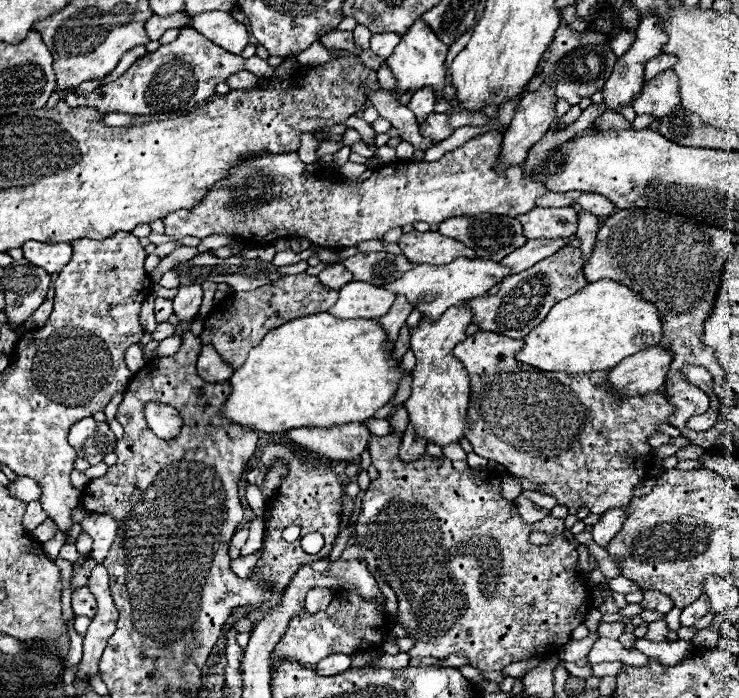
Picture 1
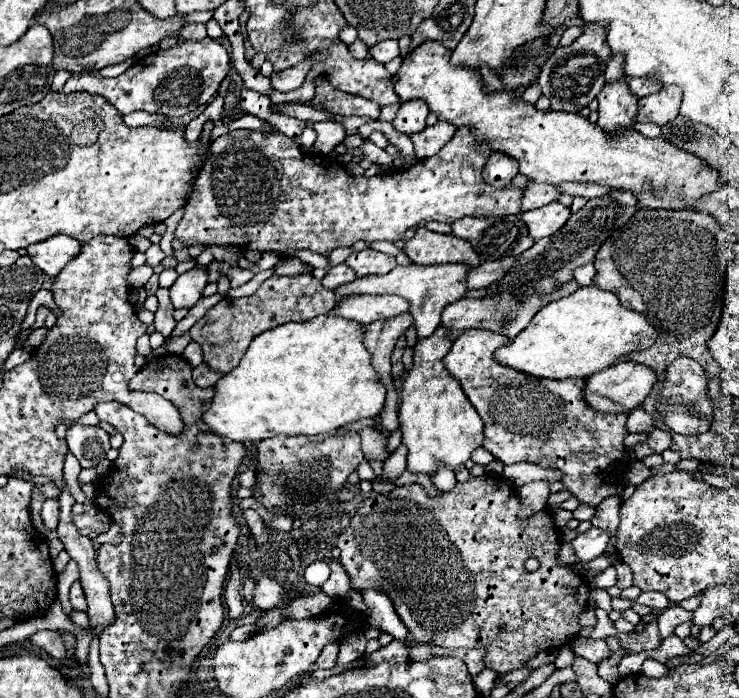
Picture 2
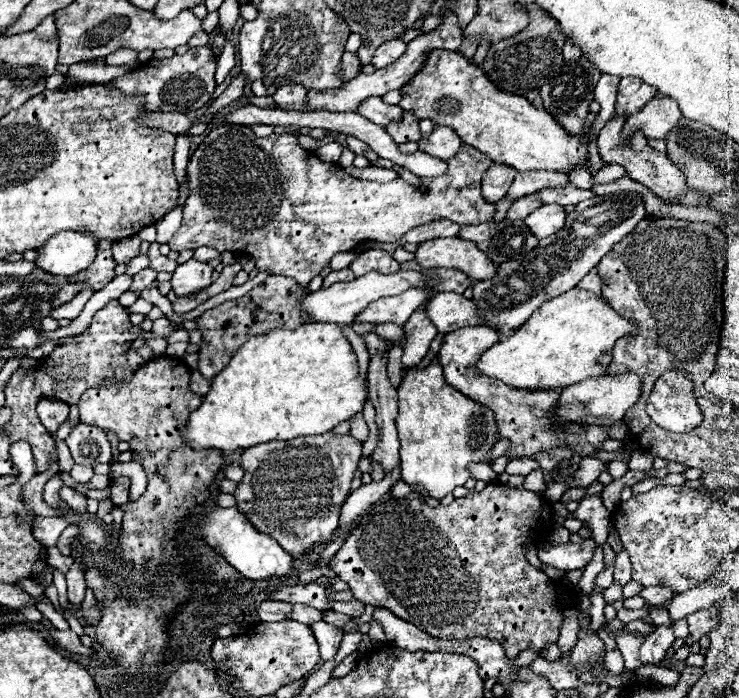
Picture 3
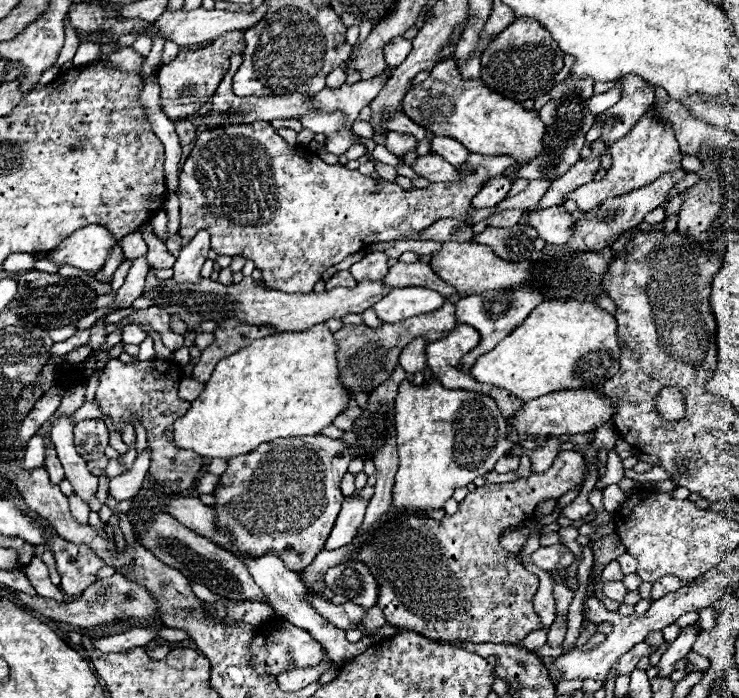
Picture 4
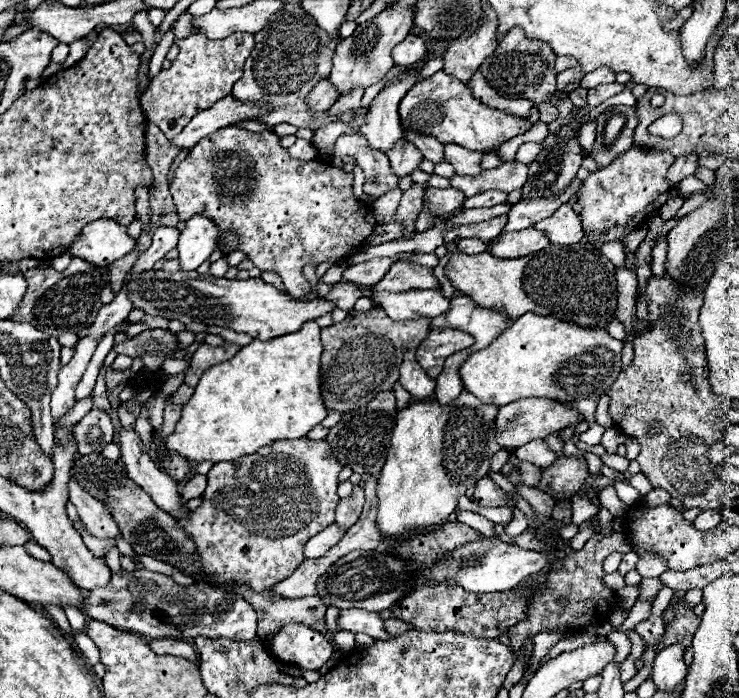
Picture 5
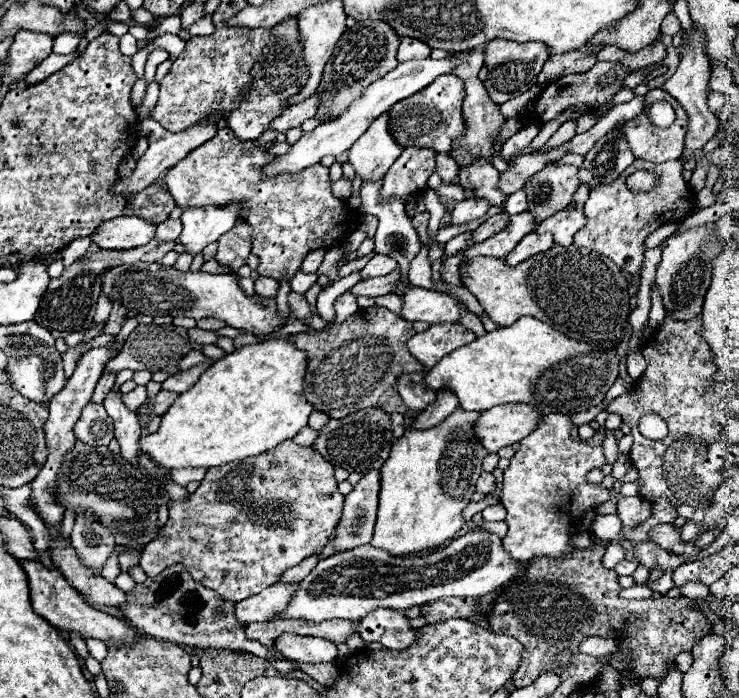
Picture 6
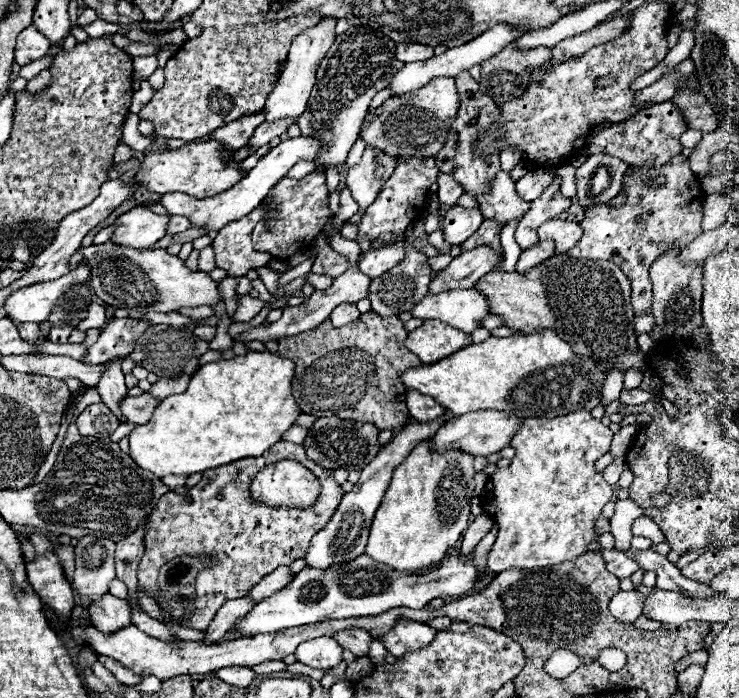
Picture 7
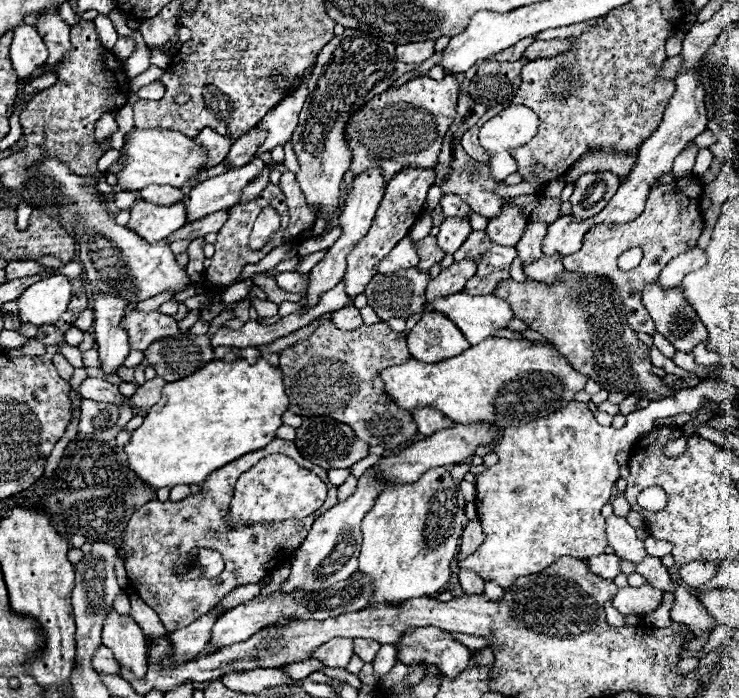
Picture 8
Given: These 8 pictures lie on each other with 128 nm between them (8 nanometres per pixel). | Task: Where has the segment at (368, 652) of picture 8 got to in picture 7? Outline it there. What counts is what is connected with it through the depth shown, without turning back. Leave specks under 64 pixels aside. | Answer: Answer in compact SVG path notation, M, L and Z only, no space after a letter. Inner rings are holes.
M344 630L334 636L346 650L354 652L356 656L368 656L368 648L372 642L372 636L362 630Z

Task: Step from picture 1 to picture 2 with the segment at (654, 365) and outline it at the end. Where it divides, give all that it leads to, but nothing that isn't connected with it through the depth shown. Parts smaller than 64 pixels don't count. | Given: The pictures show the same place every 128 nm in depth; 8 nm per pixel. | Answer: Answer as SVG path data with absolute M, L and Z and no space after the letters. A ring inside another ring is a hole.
M620 362L586 378L584 400L586 404L590 404L590 408L602 412L614 412L616 406L598 404L598 398L608 398L620 404L618 412L628 412L642 404L642 400L652 390L654 382L656 382L656 374L644 364Z

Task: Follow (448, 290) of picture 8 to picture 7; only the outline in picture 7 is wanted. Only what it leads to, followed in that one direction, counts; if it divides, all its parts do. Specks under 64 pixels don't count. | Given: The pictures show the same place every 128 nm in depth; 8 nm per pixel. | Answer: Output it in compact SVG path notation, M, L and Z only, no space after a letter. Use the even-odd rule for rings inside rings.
M480 246L470 252L462 252L452 258L448 268L444 268L432 282L430 292L444 292L452 288L474 288L476 280L494 270L500 256L490 246Z

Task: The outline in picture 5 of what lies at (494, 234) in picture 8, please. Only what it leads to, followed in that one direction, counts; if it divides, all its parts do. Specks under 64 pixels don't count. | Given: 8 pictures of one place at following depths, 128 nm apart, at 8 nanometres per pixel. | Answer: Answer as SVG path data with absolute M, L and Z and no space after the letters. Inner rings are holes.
M448 144L444 146L444 154L446 154L446 162L450 162L456 174L460 176L478 176L484 170L480 168L480 160L484 154L478 150L466 150L462 146Z

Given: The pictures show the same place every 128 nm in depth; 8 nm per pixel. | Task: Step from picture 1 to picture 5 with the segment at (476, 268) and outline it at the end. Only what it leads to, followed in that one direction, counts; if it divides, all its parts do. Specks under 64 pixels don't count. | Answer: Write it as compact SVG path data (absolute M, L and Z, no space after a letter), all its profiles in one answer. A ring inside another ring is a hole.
M148 270L136 274L126 282L128 296L132 296L132 306L142 308L150 316L162 316L168 320L180 320L184 324L204 322L208 326L232 328L234 332L250 334L254 340L270 340L282 334L290 334L302 328L304 322L316 320L334 310L326 300L298 302L288 294L278 292L274 286L260 278L248 280L226 280L214 276L200 276L196 272L176 272L168 274L164 270ZM166 308L166 310L162 310ZM414 350L404 354L404 362L400 366L400 380L398 380L406 392L410 392L412 400L416 402L424 402L428 398L434 396L434 384L436 380L432 380L416 362L414 358Z

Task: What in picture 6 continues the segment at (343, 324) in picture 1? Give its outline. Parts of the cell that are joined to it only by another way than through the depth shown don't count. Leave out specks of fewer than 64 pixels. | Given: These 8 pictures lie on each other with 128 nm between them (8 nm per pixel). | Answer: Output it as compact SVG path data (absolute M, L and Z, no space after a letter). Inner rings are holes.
M290 292L290 306L292 306L292 310L294 310L294 314L296 314L296 318L298 318L298 320L308 318L308 314L310 314L310 306L308 306L308 302L306 302L304 294ZM282 336L278 340L266 340L266 342L258 342L258 344L250 344L250 346L242 346L242 348L236 348L236 352L232 354L226 354L222 360L216 360L206 372L202 372L200 380L186 392L182 392L176 402L162 414L162 420L160 420L160 428L156 432L150 432L146 436L140 438L140 450L150 456L158 466L162 466L166 472L172 472L172 470L180 470L180 468L212 468L212 466L222 466L222 464L230 464L230 462L236 462L236 460L244 460L248 456L260 456L260 452L266 452L266 450L272 450L276 444L288 440L288 438L294 438L304 426L308 426L308 416L312 414L312 406L308 406L308 402L304 400L302 396L302 384L304 384L304 370L306 370L306 354L304 352L298 352L298 348L294 344L288 344L286 340L288 336Z

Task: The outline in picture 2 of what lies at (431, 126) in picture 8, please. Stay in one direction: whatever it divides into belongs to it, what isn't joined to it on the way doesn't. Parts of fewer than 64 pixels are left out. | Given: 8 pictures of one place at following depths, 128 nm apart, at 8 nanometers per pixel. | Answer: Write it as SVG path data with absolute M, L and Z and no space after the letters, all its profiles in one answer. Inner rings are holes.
M428 40L426 44L420 44L416 50L408 54L408 58L402 62L398 70L398 82L394 84L394 90L402 102L408 100L424 100L428 102L430 112L438 116L438 120L452 122L454 126L466 126L474 140L480 144L486 144L492 148L492 152L502 152L506 156L512 156L520 164L520 174L528 176L534 182L596 182L610 186L612 190L626 190L636 194L640 208L672 208L680 210L686 204L694 202L702 194L714 192L722 186L720 174L716 170L710 170L690 152L684 152L670 142L662 138L646 138L640 132L634 130L622 130L616 138L610 138L604 134L602 128L596 124L590 124L586 118L572 114L572 112L542 112L536 110L534 104L524 102L522 98L516 98L514 94L502 90L494 94L486 94L484 80L478 70L468 66L454 66L450 64L452 50L444 48L440 42Z

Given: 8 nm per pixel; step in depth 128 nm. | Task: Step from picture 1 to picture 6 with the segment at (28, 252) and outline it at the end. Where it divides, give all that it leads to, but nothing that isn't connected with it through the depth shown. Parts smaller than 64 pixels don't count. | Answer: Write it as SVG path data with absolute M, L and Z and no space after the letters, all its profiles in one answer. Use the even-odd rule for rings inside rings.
M118 216L98 226L92 234L92 242L104 250L130 250L148 244L154 238L154 232L156 224L146 218Z

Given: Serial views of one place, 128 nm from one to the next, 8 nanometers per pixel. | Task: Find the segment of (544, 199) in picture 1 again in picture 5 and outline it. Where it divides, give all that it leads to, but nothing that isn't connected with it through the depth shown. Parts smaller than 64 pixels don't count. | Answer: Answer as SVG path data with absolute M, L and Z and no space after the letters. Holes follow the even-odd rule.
M504 214L504 216L496 216L496 218L486 220L486 222L480 222L480 224L452 228L450 232L446 232L444 242L450 242L454 238L478 238L482 242L488 242L488 240L496 238L502 232L502 228L506 226L506 220L508 220L508 216Z

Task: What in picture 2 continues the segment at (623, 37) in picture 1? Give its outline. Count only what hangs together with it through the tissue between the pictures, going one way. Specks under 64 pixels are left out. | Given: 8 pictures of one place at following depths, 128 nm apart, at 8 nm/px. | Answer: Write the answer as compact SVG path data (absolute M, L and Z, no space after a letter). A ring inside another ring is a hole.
M612 58L610 64L608 64L608 68L606 68L606 84L616 82L616 80L620 80L624 76L618 66L620 66L620 58Z

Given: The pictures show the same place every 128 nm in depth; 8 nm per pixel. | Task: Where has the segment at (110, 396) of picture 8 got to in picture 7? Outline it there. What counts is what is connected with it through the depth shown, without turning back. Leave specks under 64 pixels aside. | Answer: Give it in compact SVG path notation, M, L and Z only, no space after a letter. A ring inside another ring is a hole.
M148 392L142 396L124 396L120 410L126 416L128 422L134 422L138 426L148 424L152 418L154 408L160 404L160 400L154 400Z

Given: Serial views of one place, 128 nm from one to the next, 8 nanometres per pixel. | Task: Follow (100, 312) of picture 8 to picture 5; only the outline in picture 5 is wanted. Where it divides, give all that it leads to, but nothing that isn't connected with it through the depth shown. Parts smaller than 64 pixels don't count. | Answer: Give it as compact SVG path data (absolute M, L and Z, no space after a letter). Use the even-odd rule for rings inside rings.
M120 426L118 444L128 476L136 484L140 484L150 494L150 498L156 500L160 508L164 508L164 512L168 512L174 518L186 516L190 510L186 508L184 502L180 502L176 482L164 470L160 470L158 464L150 458L150 454L142 446L138 432Z

